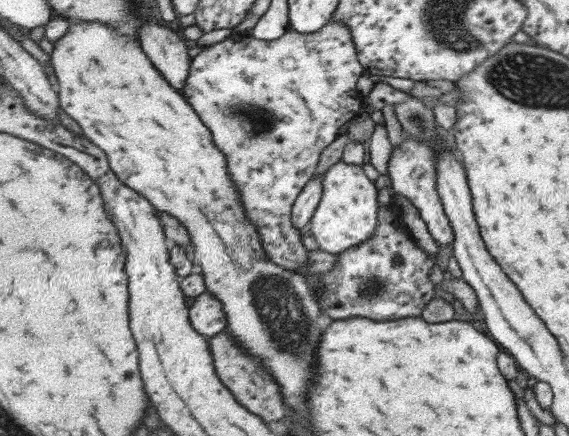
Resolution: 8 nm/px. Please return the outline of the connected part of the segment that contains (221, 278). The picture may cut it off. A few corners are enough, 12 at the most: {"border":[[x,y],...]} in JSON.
{"border":[[78,21],[61,108],[190,231],[226,331],[306,400],[306,276],[269,259],[228,158],[140,38]]}

